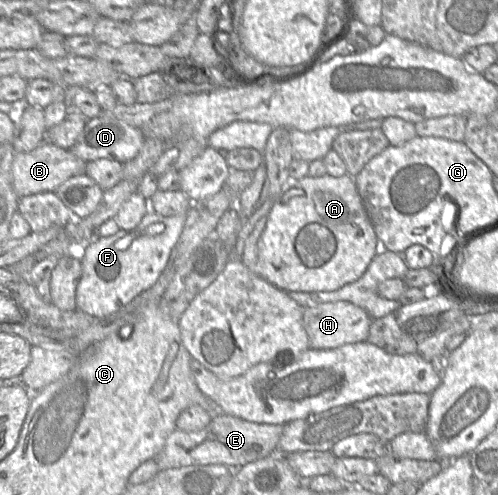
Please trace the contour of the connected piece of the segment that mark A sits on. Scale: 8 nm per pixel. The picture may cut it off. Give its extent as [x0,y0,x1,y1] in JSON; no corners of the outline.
[256,174,380,291]

